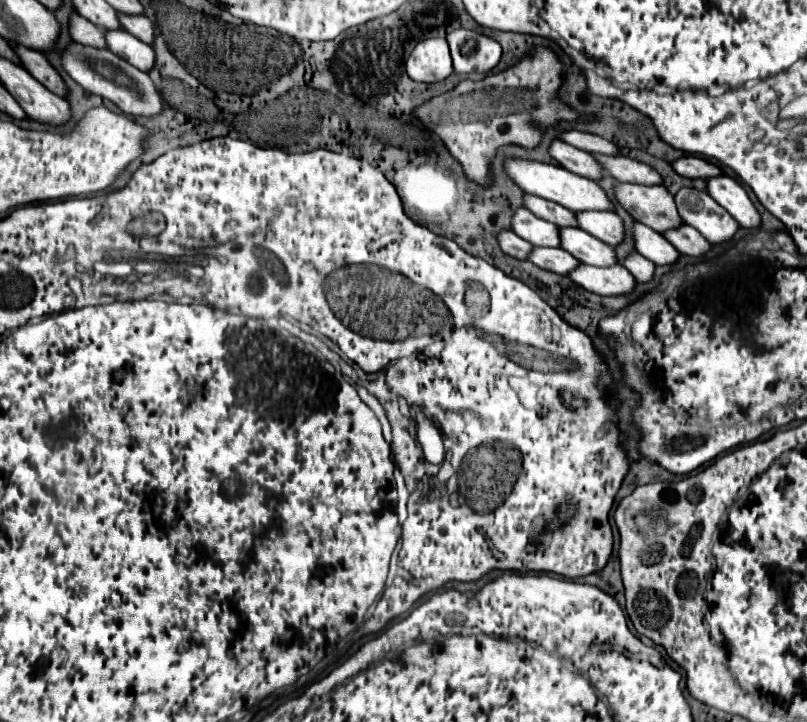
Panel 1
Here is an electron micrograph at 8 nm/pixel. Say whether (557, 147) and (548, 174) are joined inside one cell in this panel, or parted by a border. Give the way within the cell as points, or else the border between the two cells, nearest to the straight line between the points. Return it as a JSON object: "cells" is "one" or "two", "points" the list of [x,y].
{"cells":"two","points":[[559,164],[564,169],[576,173],[576,175],[581,175],[586,177],[586,179],[598,182]]}

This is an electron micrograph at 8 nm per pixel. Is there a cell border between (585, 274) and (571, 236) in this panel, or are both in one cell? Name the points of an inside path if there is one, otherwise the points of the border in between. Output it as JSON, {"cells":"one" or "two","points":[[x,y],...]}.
{"cells":"two","points":[[581,264],[593,265],[594,267],[609,267],[620,263]]}

